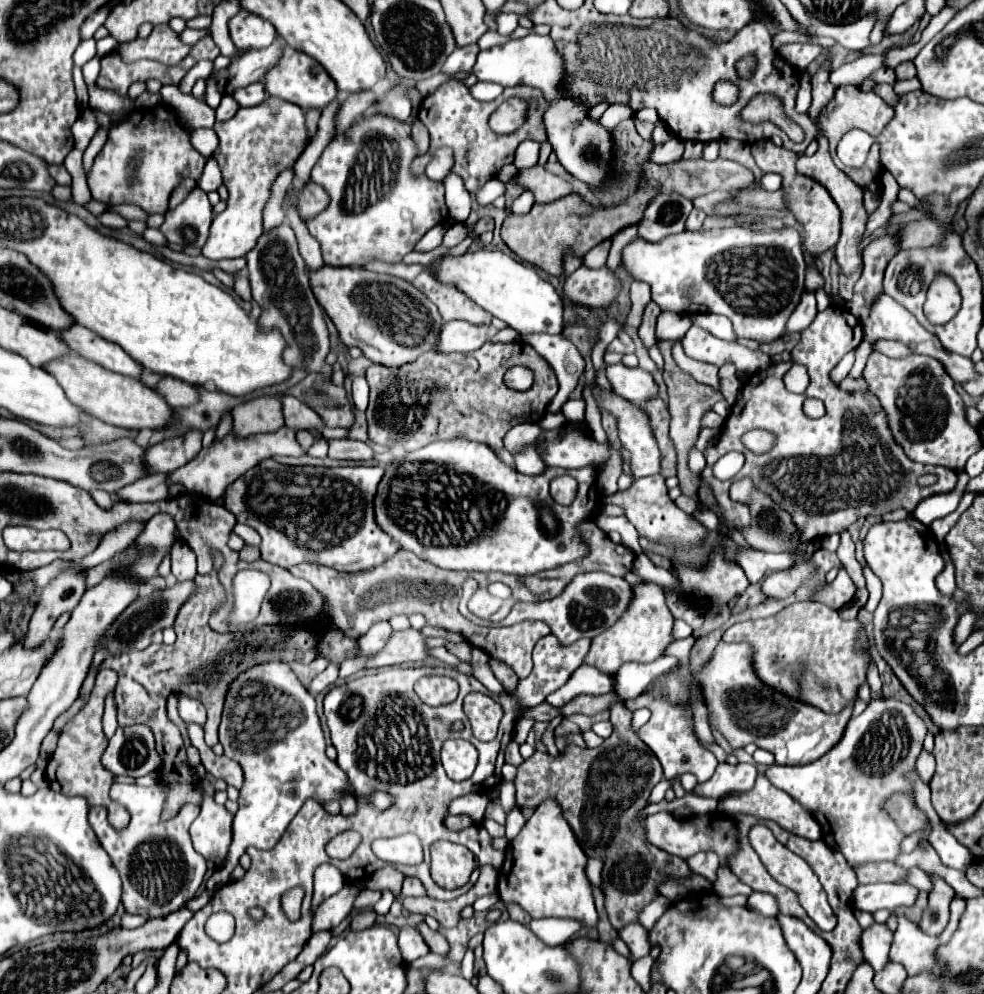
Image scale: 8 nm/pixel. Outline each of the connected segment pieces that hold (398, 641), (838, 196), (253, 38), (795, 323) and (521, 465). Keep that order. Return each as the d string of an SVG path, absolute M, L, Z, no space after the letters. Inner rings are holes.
M410 628L410 630L404 630L404 632L394 632L390 644L382 652L372 656L370 668L424 660L424 658L428 658L426 650L428 648L424 646L424 636L418 630Z
M820 138L818 144L820 144L820 148L818 148L818 152L816 152L812 158L798 158L798 172L800 172L800 174L806 174L806 176L810 176L810 178L814 178L814 180L818 180L818 182L830 192L830 196L834 198L834 202L838 204L840 214L842 214L842 228L840 228L840 238L838 238L838 244L836 244L836 248L834 248L834 254L836 254L836 260L838 260L838 264L840 264L842 274L850 274L850 272L854 272L856 268L862 266L862 254L860 254L858 246L860 246L860 240L862 240L860 236L864 234L864 230L866 230L866 220L868 220L868 214L866 214L866 210L864 210L864 206L862 206L862 188L860 188L858 184L854 184L854 182L832 162L830 152L828 152L828 142L826 142L826 138Z
M246 10L238 12L238 16L232 16L228 28L236 48L266 48L276 36L276 30L270 22Z
M804 292L798 308L792 312L788 326L786 326L786 336L794 334L794 332L804 332L808 328L808 324L814 320L816 316L816 300L814 300L814 292Z
M526 448L522 454L514 456L514 460L516 460L516 470L522 472L522 474L538 476L538 474L542 474L546 470L544 462L540 460L540 456L538 456L538 452L534 448Z

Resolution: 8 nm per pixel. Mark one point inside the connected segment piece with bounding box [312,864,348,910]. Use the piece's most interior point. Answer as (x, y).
(328, 879)

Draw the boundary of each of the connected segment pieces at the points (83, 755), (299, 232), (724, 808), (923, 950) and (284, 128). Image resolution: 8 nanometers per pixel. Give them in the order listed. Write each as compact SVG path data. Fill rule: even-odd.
M100 670L96 676L96 684L94 690L90 694L90 700L86 702L86 706L64 726L60 738L58 738L58 746L46 766L46 778L50 782L50 786L56 790L60 790L66 796L86 796L86 800L90 800L90 808L94 806L106 806L108 814L110 814L110 824L114 828L126 828L126 824L130 822L130 814L126 814L126 810L112 802L108 792L112 786L112 774L100 764L100 756L106 750L108 740L104 738L102 732L102 714L104 714L104 700L108 696L108 692L112 692L116 688L118 682L118 674L114 670Z
M286 208L286 220L288 220L288 224L296 230L296 240L298 240L300 256L304 258L306 266L308 266L310 270L318 270L318 266L322 266L322 264L324 264L320 244L310 236L310 232L308 232L306 224L298 218L296 210Z
M758 774L758 780L756 780L756 786L754 790L750 792L736 792L736 796L730 796L726 800L722 800L718 804L718 810L728 814L728 816L734 816L738 812L744 812L744 814L752 814L756 818L762 818L762 820L774 820L778 822L784 830L788 832L794 832L798 836L804 836L808 840L818 840L822 838L822 830L820 830L820 824L814 820L814 816L810 816L810 812L806 812L806 808L802 808L798 802L792 800L790 794L774 788L770 784L770 780L764 776L764 774Z
M954 898L950 904L950 924L944 930L942 936L932 938L924 934L918 924L910 922L904 916L898 916L898 928L894 932L894 942L890 948L890 960L900 962L908 976L918 976L922 972L930 972L932 976L940 976L944 970L944 964L936 958L936 948L946 944L950 936L956 932L960 916L966 908L964 898Z
M268 98L256 108L240 108L236 116L226 122L216 122L214 132L220 144L212 152L212 158L222 170L230 196L226 210L214 216L202 254L210 260L224 260L246 256L258 242L262 234L262 210L272 196L272 184L280 172L288 168L294 170L296 160L308 146L308 130L302 108L280 98Z

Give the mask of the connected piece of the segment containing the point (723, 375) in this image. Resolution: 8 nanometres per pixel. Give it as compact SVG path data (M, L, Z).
M732 364L730 366L722 366L718 370L718 374L720 374L720 380L722 380L720 392L724 394L728 404L734 404L738 400L738 396L740 396L740 390L742 390L742 382L738 380L738 376L734 372L734 366Z

